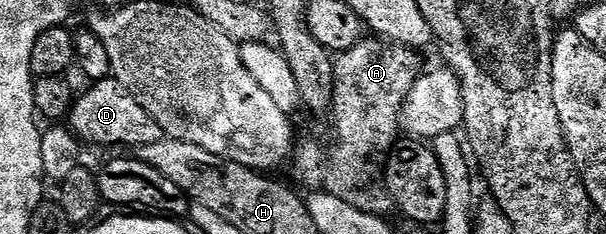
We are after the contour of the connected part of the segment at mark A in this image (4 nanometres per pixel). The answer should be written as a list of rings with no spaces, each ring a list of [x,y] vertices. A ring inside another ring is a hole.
[[[364,39],[357,42],[349,51],[338,54],[335,63],[335,117],[336,141],[326,149],[315,141],[307,141],[298,146],[293,157],[293,165],[299,168],[299,177],[308,185],[308,190],[322,191],[343,199],[350,207],[369,215],[390,218],[391,193],[387,185],[387,156],[401,134],[403,104],[413,87],[418,83],[420,54],[406,45],[396,45],[393,41]]]

